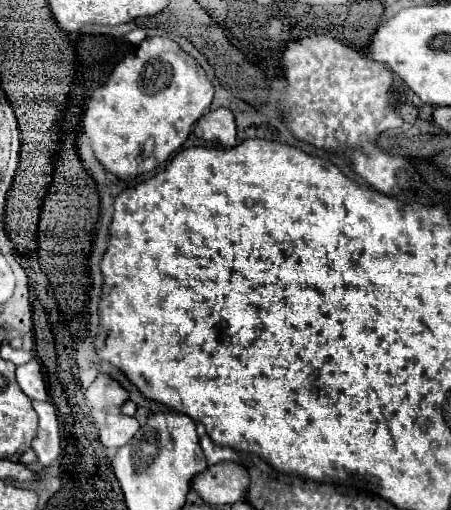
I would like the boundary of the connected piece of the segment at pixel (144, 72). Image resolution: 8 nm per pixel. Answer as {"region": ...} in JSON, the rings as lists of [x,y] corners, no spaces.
{"region":[[[154,36],[142,40],[136,52],[124,56],[108,76],[106,84],[94,90],[94,94],[86,102],[82,128],[84,134],[90,138],[92,150],[100,164],[118,178],[130,180],[166,162],[168,156],[186,142],[194,122],[208,112],[212,98],[214,86],[206,76],[204,68],[190,54],[186,54],[174,40]]]}

